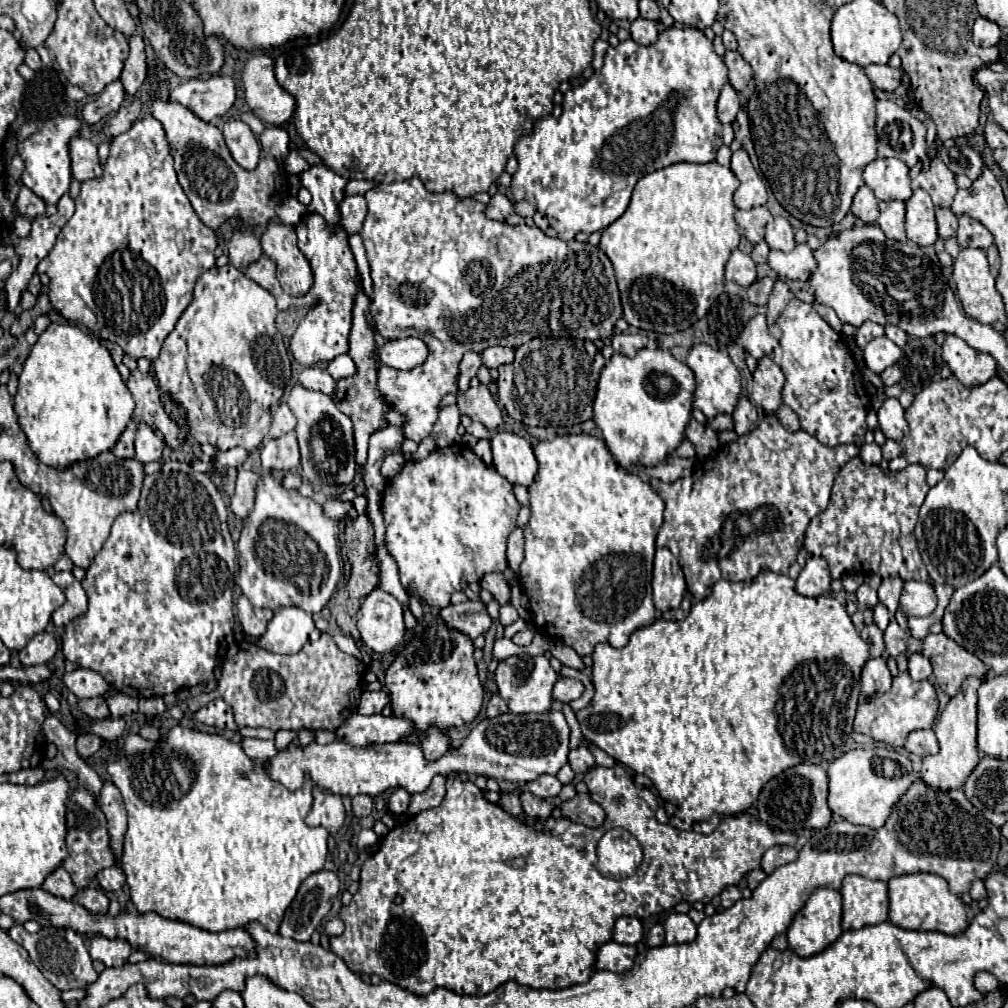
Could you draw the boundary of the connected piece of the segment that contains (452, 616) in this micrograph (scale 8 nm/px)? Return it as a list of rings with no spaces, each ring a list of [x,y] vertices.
[[[464,601],[460,605],[448,605],[440,611],[440,617],[448,627],[460,629],[462,633],[468,633],[468,637],[472,639],[486,633],[492,623],[482,601]]]

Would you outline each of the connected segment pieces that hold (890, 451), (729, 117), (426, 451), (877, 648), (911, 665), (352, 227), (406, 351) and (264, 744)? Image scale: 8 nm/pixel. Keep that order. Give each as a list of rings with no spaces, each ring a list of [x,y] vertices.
[[[886,439],[886,443],[882,445],[882,457],[886,461],[890,461],[890,459],[894,459],[898,455],[900,455],[900,443],[894,441],[894,439]]]
[[[726,83],[720,97],[718,97],[718,119],[720,119],[720,123],[732,123],[738,109],[740,109],[738,93],[732,89],[730,83]]]
[[[430,435],[419,443],[418,449],[415,454],[405,455],[405,459],[408,461],[410,457],[414,461],[419,461],[426,458],[436,448],[435,439]]]
[[[866,625],[860,631],[860,637],[868,643],[870,647],[870,657],[880,657],[884,653],[884,639],[882,639],[882,631],[876,625]]]
[[[914,653],[914,655],[908,657],[908,673],[914,681],[930,681],[932,665],[924,655]]]
[[[362,195],[344,197],[344,201],[340,205],[340,217],[342,217],[342,227],[346,229],[348,235],[358,233],[362,221],[366,217],[366,199]]]
[[[418,337],[394,339],[378,349],[380,363],[392,369],[414,369],[416,365],[424,363],[426,357],[428,357],[428,347]]]
[[[244,739],[242,741],[242,749],[248,753],[248,757],[256,759],[256,761],[266,761],[278,755],[278,747],[274,745],[274,741],[264,741],[264,739]]]

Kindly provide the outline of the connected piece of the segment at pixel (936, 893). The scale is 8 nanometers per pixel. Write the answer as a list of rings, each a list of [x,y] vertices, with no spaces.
[[[912,873],[892,877],[888,881],[888,899],[890,899],[890,921],[902,929],[940,931],[946,935],[958,935],[968,925],[962,899],[950,893],[946,879],[942,879],[940,875]]]

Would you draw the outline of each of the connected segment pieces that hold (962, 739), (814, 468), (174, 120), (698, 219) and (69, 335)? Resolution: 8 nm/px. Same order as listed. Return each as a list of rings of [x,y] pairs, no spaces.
[[[968,677],[958,693],[948,701],[944,711],[934,723],[934,733],[940,743],[940,751],[936,755],[924,757],[920,779],[932,789],[958,789],[964,785],[968,773],[978,765],[978,749],[976,749],[976,691],[986,677]]]
[[[764,415],[758,429],[738,437],[738,441],[730,445],[728,455],[707,458],[700,469],[691,476],[679,479],[676,483],[662,483],[658,479],[650,479],[654,491],[666,503],[664,525],[658,531],[656,547],[666,547],[672,551],[672,555],[678,559],[686,575],[688,591],[698,601],[708,597],[712,585],[720,579],[752,581],[764,569],[770,569],[774,573],[788,573],[788,567],[796,561],[796,555],[804,543],[804,531],[810,519],[826,509],[836,475],[858,453],[860,447],[854,443],[826,447],[820,445],[812,435],[804,433],[802,429],[800,431],[784,429],[776,419],[776,415]]]
[[[156,97],[150,103],[150,111],[166,131],[174,169],[184,193],[210,229],[218,229],[228,217],[242,217],[246,225],[266,225],[276,215],[276,205],[280,203],[280,165],[274,157],[262,157],[254,171],[246,171],[232,159],[222,131],[202,121],[188,107]]]
[[[674,163],[644,175],[632,193],[626,213],[608,225],[600,239],[600,249],[610,257],[624,307],[624,319],[630,327],[676,333],[702,319],[718,295],[724,291],[724,265],[738,247],[740,231],[734,221],[736,205],[732,201],[740,181],[730,167],[710,163]]]
[[[50,323],[24,361],[22,373],[18,377],[18,391],[14,395],[18,423],[28,437],[28,445],[40,457],[40,461],[52,467],[68,467],[72,461],[92,459],[104,451],[110,451],[126,429],[126,423],[132,417],[132,409],[134,399],[100,339],[76,325]]]

